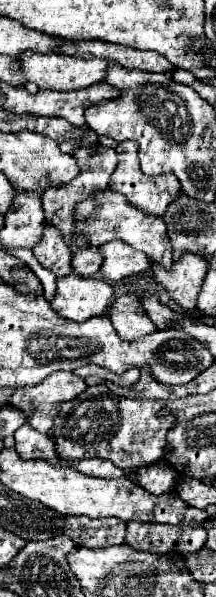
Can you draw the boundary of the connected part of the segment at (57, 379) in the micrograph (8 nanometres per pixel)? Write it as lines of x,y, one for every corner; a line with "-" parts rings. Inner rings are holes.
56,372
50,374
48,378
44,378
44,382
40,382
40,386
26,386
26,400
32,400
30,406
26,406
26,400
22,396
22,404
24,408
30,408
30,418
28,424
40,432
50,432
52,422
60,410
60,404
64,400
72,400
76,398
76,394
82,394
86,388
84,380
72,372
-
44,410
44,422
40,418
36,418
34,412
42,412

